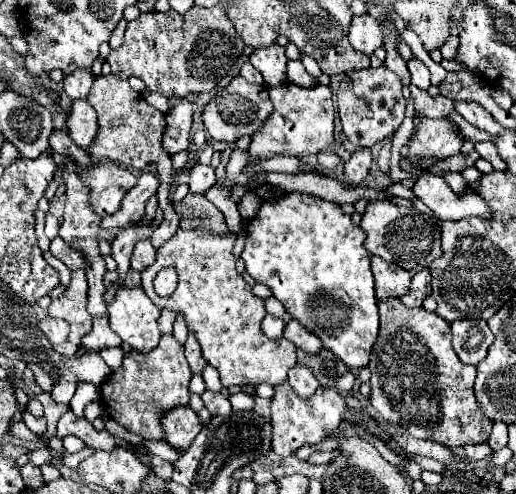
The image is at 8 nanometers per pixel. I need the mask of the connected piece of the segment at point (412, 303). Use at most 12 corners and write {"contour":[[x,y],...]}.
{"contour":[[428,269],[412,277],[410,291],[402,295],[406,307],[418,307],[430,295]]}

